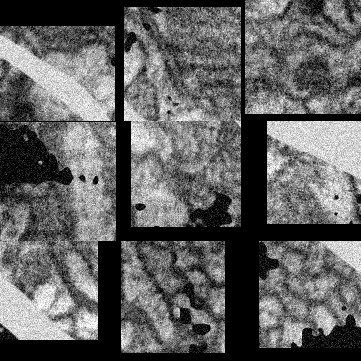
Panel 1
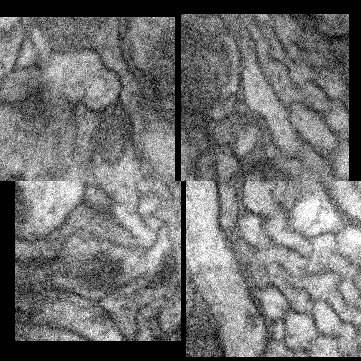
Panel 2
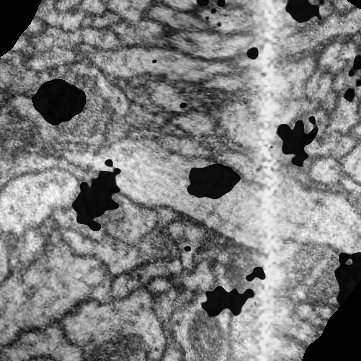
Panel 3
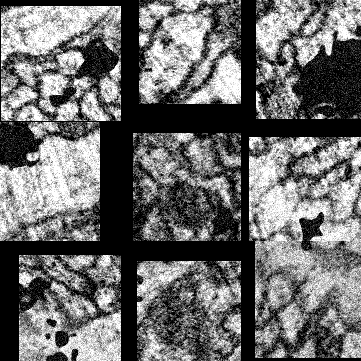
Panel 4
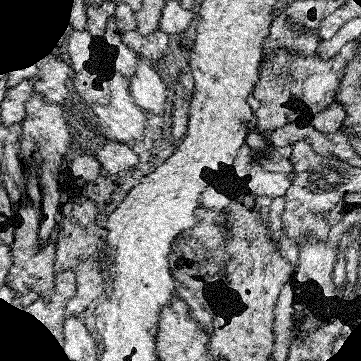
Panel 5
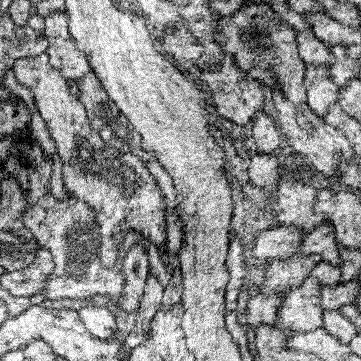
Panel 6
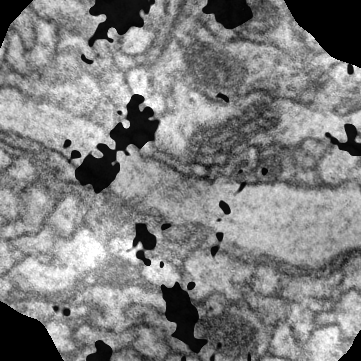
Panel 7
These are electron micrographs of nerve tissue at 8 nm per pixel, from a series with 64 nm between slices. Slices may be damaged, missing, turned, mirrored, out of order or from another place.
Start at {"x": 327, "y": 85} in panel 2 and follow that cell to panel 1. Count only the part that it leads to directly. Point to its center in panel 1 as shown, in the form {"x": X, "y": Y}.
{"x": 216, "y": 262}

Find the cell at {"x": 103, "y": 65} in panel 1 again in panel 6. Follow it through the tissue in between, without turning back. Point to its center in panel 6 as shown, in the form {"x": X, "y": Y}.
{"x": 65, "y": 55}

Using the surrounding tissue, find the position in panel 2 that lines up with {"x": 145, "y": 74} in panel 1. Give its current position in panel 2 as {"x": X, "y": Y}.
{"x": 120, "y": 98}

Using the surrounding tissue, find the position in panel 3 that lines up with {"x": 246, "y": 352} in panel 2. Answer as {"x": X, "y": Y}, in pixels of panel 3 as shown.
{"x": 343, "y": 226}

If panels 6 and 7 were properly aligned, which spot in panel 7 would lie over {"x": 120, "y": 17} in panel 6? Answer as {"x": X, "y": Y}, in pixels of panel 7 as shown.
{"x": 328, "y": 252}

